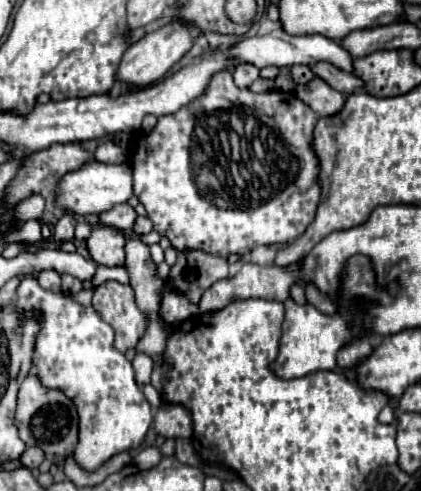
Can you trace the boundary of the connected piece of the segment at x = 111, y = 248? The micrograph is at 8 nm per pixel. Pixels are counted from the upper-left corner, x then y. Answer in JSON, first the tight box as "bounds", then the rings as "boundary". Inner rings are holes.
{"bounds":[87,226,125,266],"boundary":[[[107,226],[95,228],[87,238],[87,250],[91,258],[103,266],[123,266],[125,262],[123,246],[125,234]]]}

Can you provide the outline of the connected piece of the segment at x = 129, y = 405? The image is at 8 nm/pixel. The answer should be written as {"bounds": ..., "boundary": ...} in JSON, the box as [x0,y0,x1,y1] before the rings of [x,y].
{"bounds":[15,276,153,472],"boundary":[[[33,276],[21,278],[17,286],[15,310],[17,312],[39,312],[37,316],[39,334],[35,340],[33,364],[37,366],[37,378],[41,380],[41,384],[45,384],[47,388],[61,390],[65,396],[69,396],[69,400],[73,400],[77,408],[79,440],[73,450],[77,464],[87,472],[95,472],[105,462],[109,462],[113,456],[139,448],[151,428],[153,412],[151,412],[149,402],[145,400],[145,394],[141,392],[141,386],[135,382],[135,370],[131,362],[125,358],[123,352],[119,352],[113,346],[113,340],[115,340],[113,328],[101,320],[99,312],[93,306],[83,306],[75,302],[71,294],[67,292],[51,292],[51,290],[41,288],[37,278]]]}

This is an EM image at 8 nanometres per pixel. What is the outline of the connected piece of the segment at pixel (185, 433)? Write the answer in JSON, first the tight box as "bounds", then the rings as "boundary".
{"bounds":[155,404,193,438],"boundary":[[[171,404],[169,408],[159,408],[155,416],[155,430],[163,438],[191,438],[193,420],[185,406]]]}

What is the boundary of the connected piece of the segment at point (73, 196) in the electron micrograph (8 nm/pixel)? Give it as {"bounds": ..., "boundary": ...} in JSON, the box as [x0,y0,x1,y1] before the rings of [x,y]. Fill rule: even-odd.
{"bounds":[55,160,133,216],"boundary":[[[93,160],[93,164],[85,164],[85,168],[77,168],[77,172],[69,172],[69,176],[65,176],[65,180],[61,180],[61,184],[57,186],[55,206],[65,212],[79,214],[79,216],[101,214],[101,212],[113,208],[115,204],[127,202],[127,198],[131,194],[133,194],[131,170],[127,164],[111,166],[111,164],[103,164],[103,162]]]}

